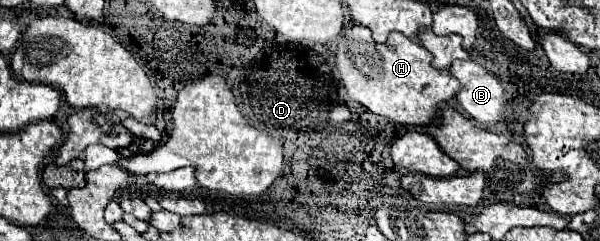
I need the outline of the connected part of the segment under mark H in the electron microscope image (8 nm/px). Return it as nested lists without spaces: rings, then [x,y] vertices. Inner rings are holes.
[[[353,25],[343,33],[335,49],[335,67],[353,101],[393,123],[431,123],[439,107],[453,99],[453,93],[459,89],[457,81],[453,81],[447,71],[431,67],[431,53],[419,43],[401,33],[391,33],[385,43],[375,43],[371,31],[363,25]]]

